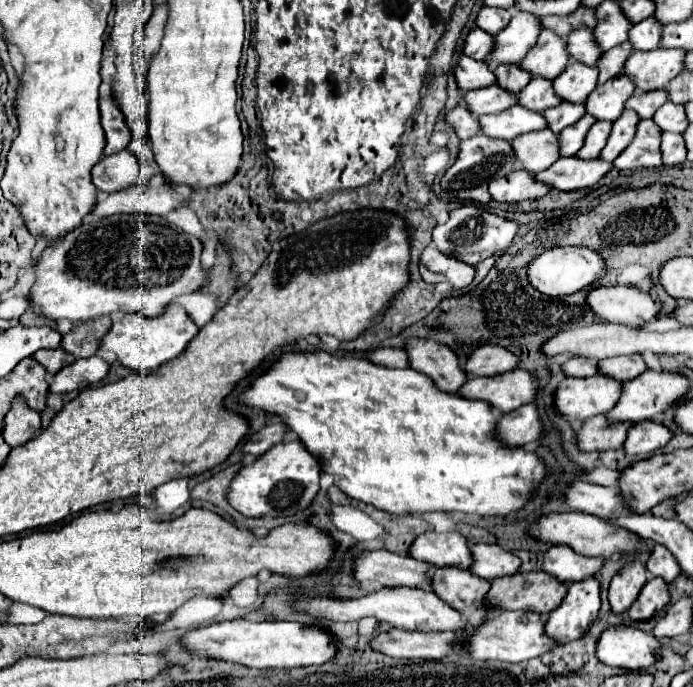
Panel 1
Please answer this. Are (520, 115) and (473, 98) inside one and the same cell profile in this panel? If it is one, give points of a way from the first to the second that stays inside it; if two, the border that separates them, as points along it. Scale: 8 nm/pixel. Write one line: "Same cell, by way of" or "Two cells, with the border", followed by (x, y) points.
Two cells, with the border (478, 117), (488, 114), (499, 114), (501, 111), (508, 110), (508, 108), (511, 108), (512, 106), (517, 106), (518, 104)

